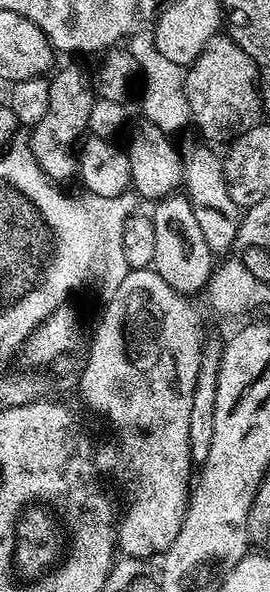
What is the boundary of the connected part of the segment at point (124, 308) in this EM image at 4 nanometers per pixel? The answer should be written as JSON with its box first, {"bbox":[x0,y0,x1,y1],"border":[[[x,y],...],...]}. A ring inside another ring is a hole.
{"bbox":[79,267,207,557],"border":[[[152,267],[137,268],[126,271],[125,276],[112,289],[113,297],[105,304],[105,309],[101,312],[101,321],[97,324],[97,329],[93,332],[93,341],[89,344],[89,357],[85,360],[85,366],[79,370],[79,388],[81,384],[81,400],[93,412],[105,416],[105,420],[111,427],[117,428],[117,441],[114,444],[105,444],[95,456],[98,473],[114,476],[121,483],[121,488],[125,491],[125,500],[129,505],[125,508],[125,517],[120,517],[117,524],[117,548],[122,557],[140,557],[147,556],[160,557],[175,542],[175,534],[183,526],[185,511],[189,505],[189,494],[191,491],[191,477],[195,472],[195,463],[191,456],[191,447],[188,446],[188,422],[190,421],[190,411],[192,394],[195,391],[196,379],[199,376],[201,353],[207,343],[205,336],[205,320],[201,317],[201,312],[192,304],[194,302],[188,295],[172,289],[159,276]]]}

